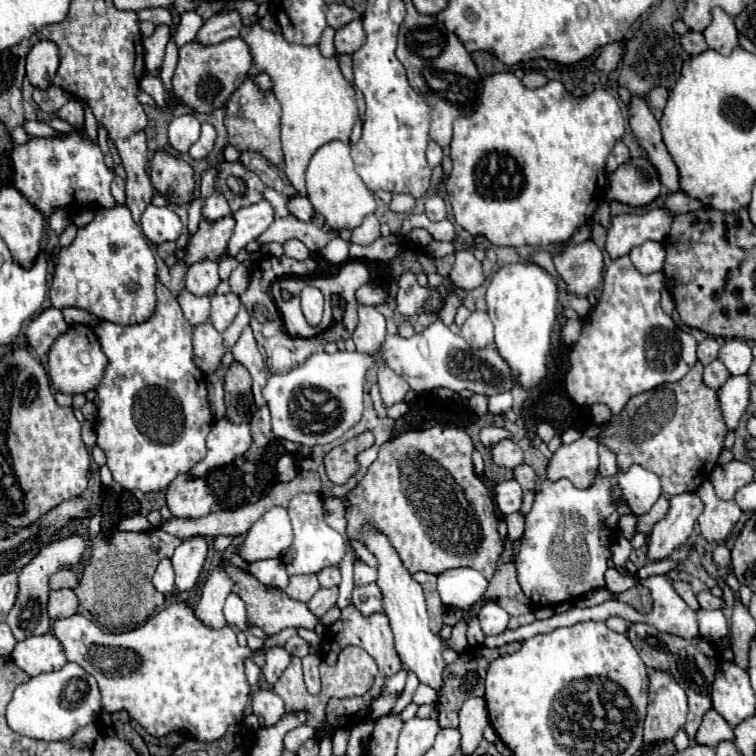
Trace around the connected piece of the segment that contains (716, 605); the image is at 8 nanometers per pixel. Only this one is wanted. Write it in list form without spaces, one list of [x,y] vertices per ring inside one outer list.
[[[710,590],[700,592],[696,598],[698,598],[698,602],[700,602],[700,606],[702,606],[704,610],[724,610],[724,608],[726,608],[724,600],[722,600],[722,598],[712,596],[712,594],[710,594]]]

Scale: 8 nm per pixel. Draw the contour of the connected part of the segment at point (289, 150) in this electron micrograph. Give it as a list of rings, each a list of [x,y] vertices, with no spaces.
[[[250,24],[240,32],[240,38],[252,48],[256,70],[272,76],[272,92],[282,106],[282,146],[284,146],[284,172],[296,192],[306,196],[304,172],[312,154],[332,142],[348,142],[352,126],[358,118],[354,100],[354,86],[342,76],[338,56],[324,58],[318,46],[292,46],[278,32],[264,30],[260,24]]]

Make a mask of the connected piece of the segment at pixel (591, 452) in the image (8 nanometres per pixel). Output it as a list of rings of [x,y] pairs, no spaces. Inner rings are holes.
[[[582,436],[568,446],[560,446],[548,464],[548,480],[568,478],[576,488],[590,488],[598,474],[598,440]]]

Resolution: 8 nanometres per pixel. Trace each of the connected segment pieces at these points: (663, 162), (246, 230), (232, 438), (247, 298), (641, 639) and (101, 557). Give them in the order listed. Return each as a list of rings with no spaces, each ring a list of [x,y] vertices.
[[[632,96],[630,102],[630,126],[640,146],[648,152],[648,160],[652,160],[654,168],[660,172],[660,182],[668,188],[668,192],[680,192],[678,166],[674,164],[670,152],[666,150],[660,124],[648,110],[646,102],[636,100],[636,96]]]
[[[262,200],[258,204],[240,208],[234,212],[234,232],[228,240],[228,256],[236,258],[236,254],[252,240],[256,240],[274,220],[274,212],[272,206]]]
[[[220,418],[214,422],[208,438],[208,454],[196,466],[192,466],[186,476],[188,478],[204,478],[210,470],[218,466],[228,466],[236,458],[240,458],[248,444],[252,444],[250,426],[248,424],[234,424],[228,418]]]
[[[266,256],[262,258],[258,264],[252,266],[252,276],[250,276],[250,286],[248,290],[240,296],[240,300],[248,306],[248,312],[250,312],[250,326],[254,330],[254,336],[256,336],[256,342],[266,350],[268,354],[268,366],[270,366],[270,372],[284,372],[284,370],[290,370],[294,364],[296,364],[296,338],[294,336],[288,336],[288,332],[284,330],[284,322],[282,322],[282,314],[278,312],[278,308],[274,306],[274,300],[272,300],[272,294],[270,294],[270,286],[274,282],[274,278],[280,278],[280,276],[310,276],[312,270],[316,266],[310,262],[310,258],[306,262],[298,262],[298,260],[292,260],[288,256]]]
[[[632,624],[628,630],[628,638],[634,644],[634,648],[638,650],[640,658],[644,660],[646,668],[652,670],[662,670],[668,672],[686,692],[688,696],[688,704],[690,704],[690,712],[688,712],[688,722],[686,722],[686,734],[690,738],[690,744],[694,744],[694,736],[696,730],[700,726],[702,716],[712,708],[712,682],[714,682],[714,674],[720,666],[720,658],[718,652],[714,648],[714,644],[702,640],[702,638],[694,638],[694,640],[684,640],[680,636],[668,634],[668,632],[658,632],[654,626],[650,624]]]
[[[160,530],[116,532],[110,540],[92,540],[92,564],[84,568],[80,586],[74,590],[80,606],[84,606],[92,614],[92,618],[108,630],[144,624],[148,616],[156,612],[156,608],[164,606],[166,600],[166,596],[156,592],[152,586],[154,570],[162,558],[172,556],[180,542],[182,540],[178,536]]]

